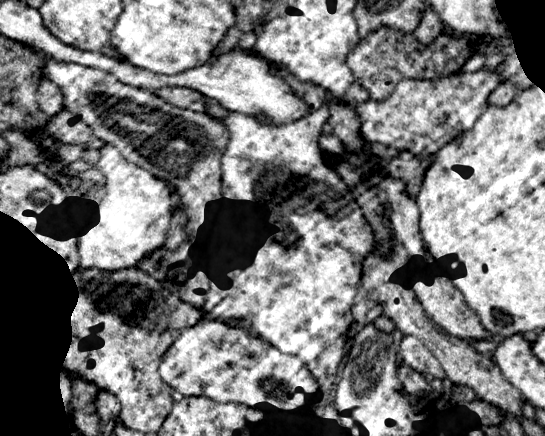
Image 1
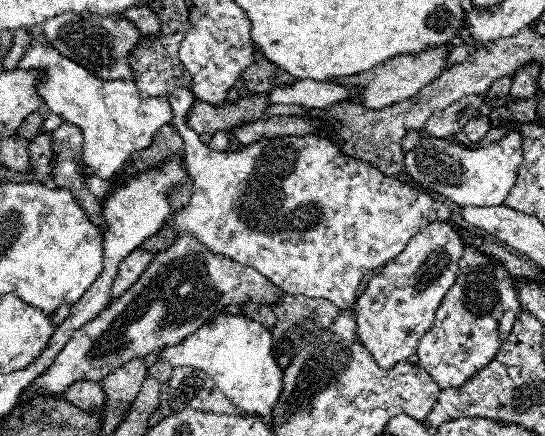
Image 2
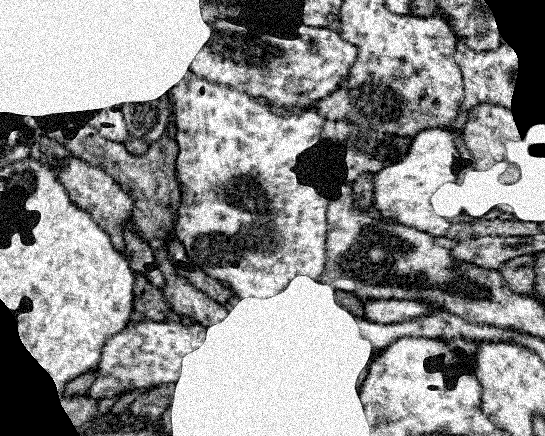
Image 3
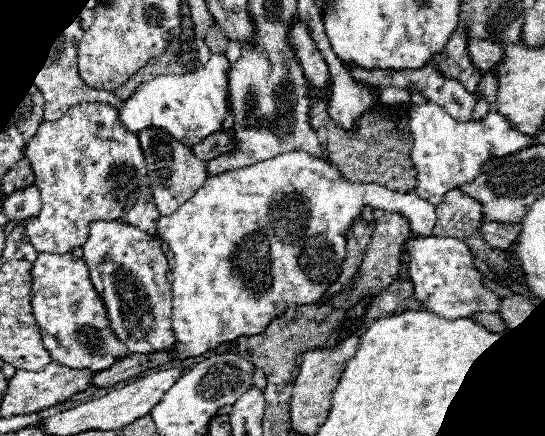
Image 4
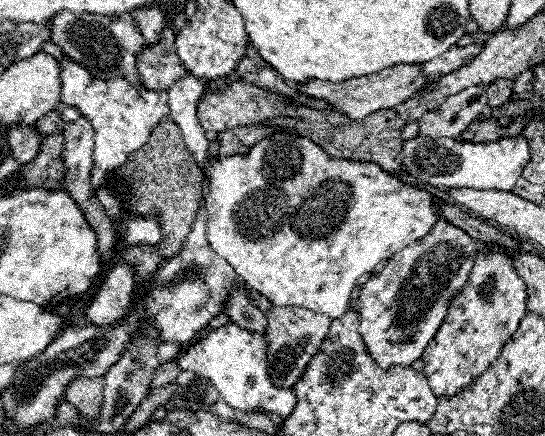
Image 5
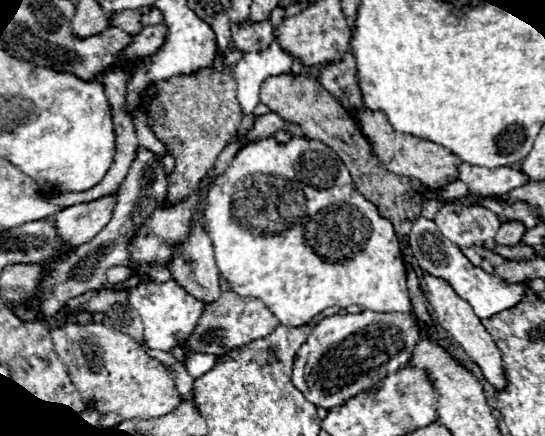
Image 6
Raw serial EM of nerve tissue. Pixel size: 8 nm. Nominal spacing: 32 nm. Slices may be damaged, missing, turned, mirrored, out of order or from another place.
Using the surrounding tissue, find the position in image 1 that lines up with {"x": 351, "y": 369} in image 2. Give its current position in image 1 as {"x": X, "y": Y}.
{"x": 150, "y": 338}

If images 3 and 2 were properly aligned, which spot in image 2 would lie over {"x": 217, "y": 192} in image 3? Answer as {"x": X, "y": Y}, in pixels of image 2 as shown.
{"x": 330, "y": 189}

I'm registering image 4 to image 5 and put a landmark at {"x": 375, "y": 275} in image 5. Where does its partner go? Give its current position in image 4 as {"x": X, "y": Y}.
{"x": 167, "y": 272}

